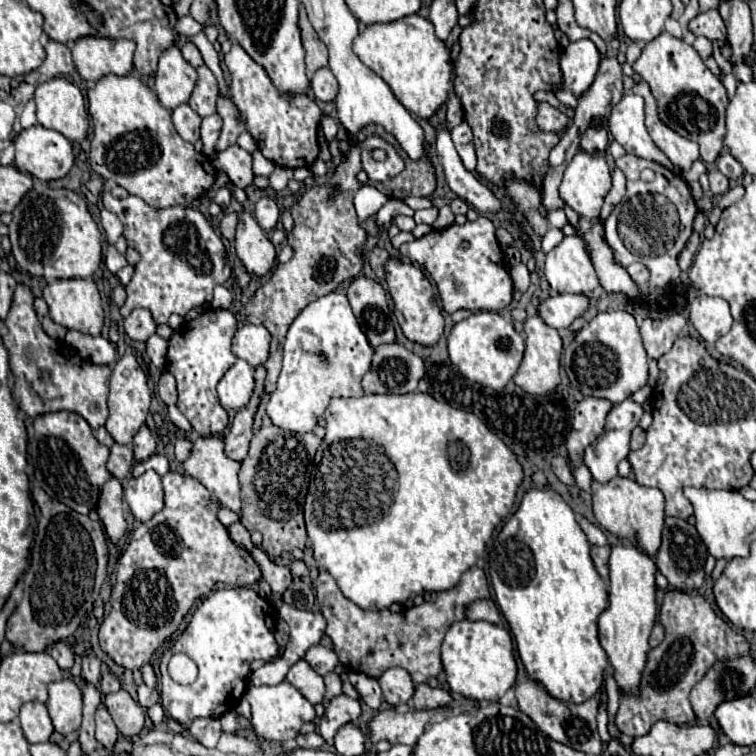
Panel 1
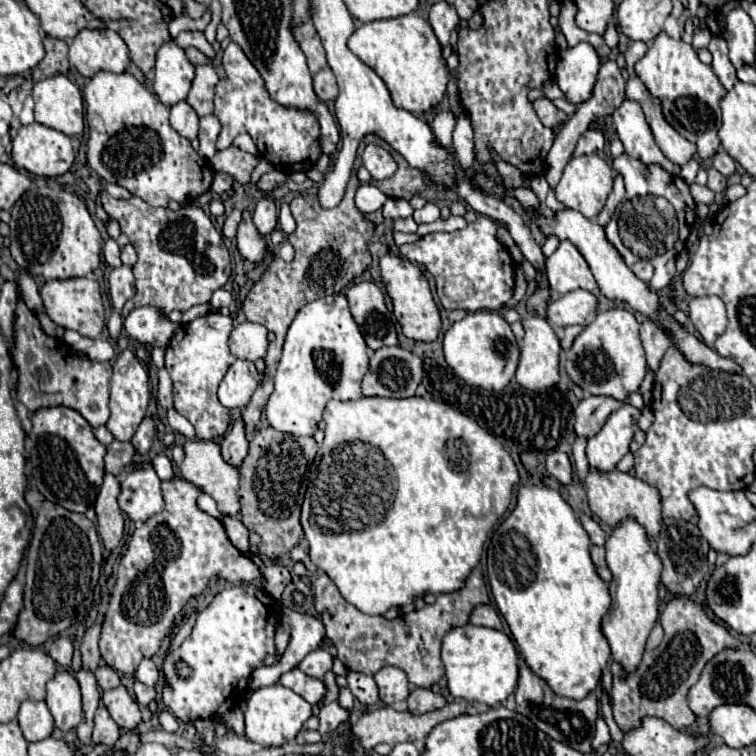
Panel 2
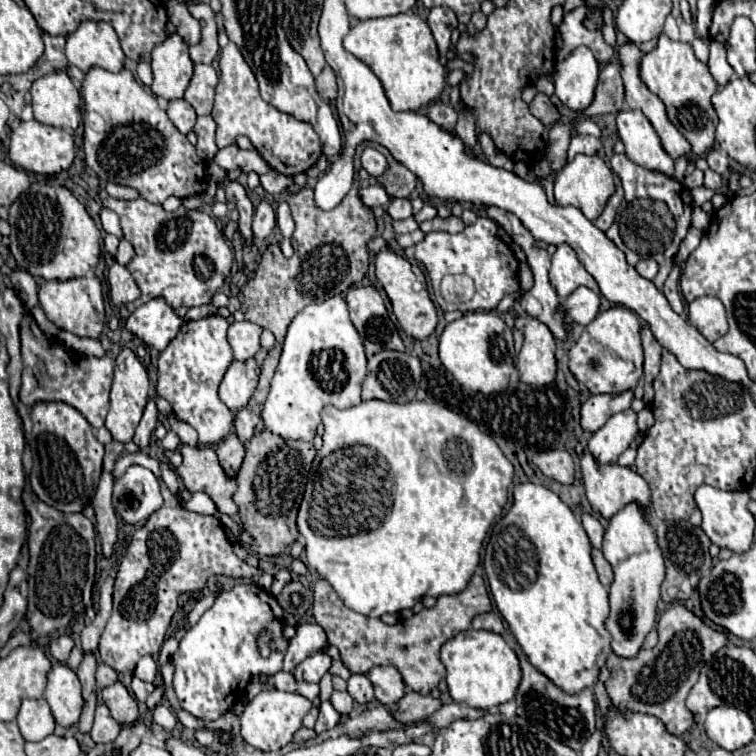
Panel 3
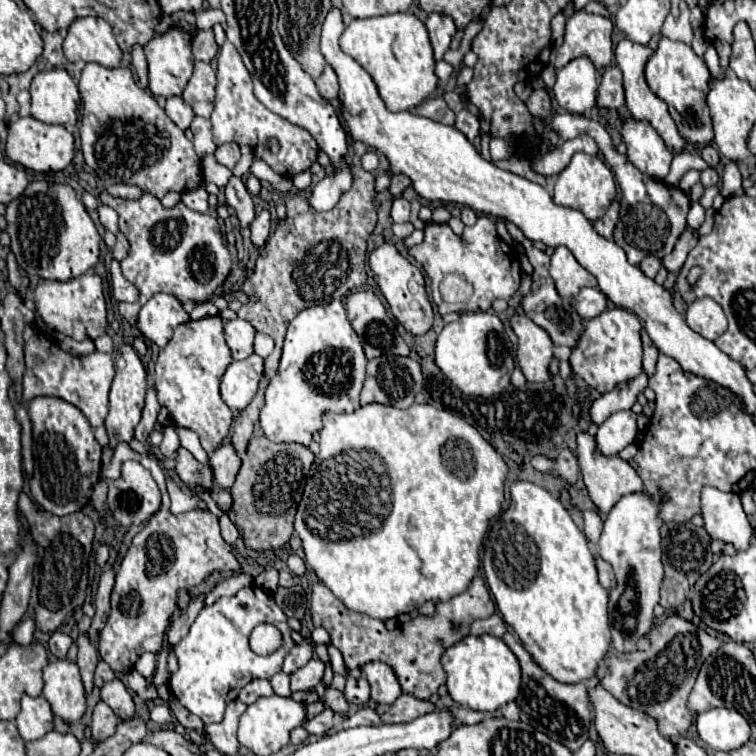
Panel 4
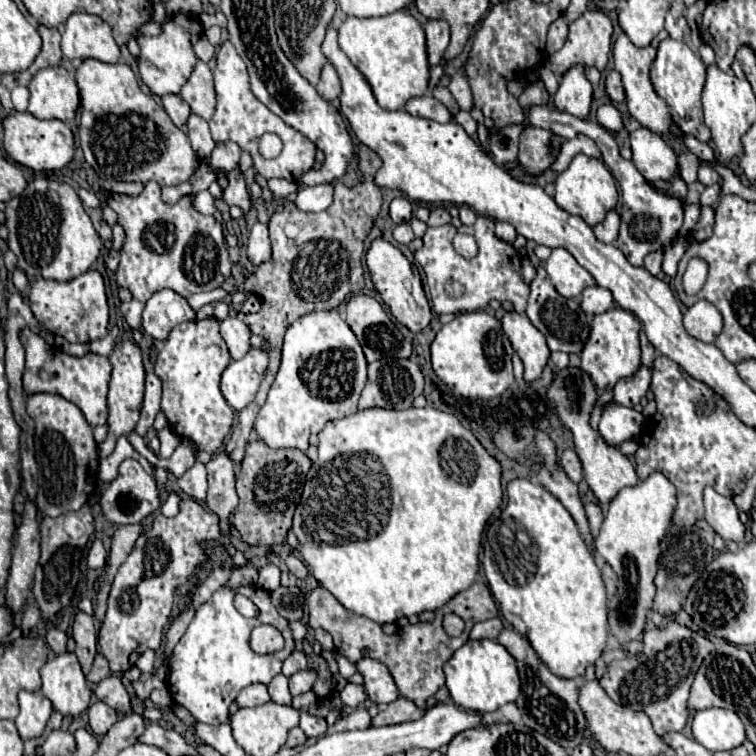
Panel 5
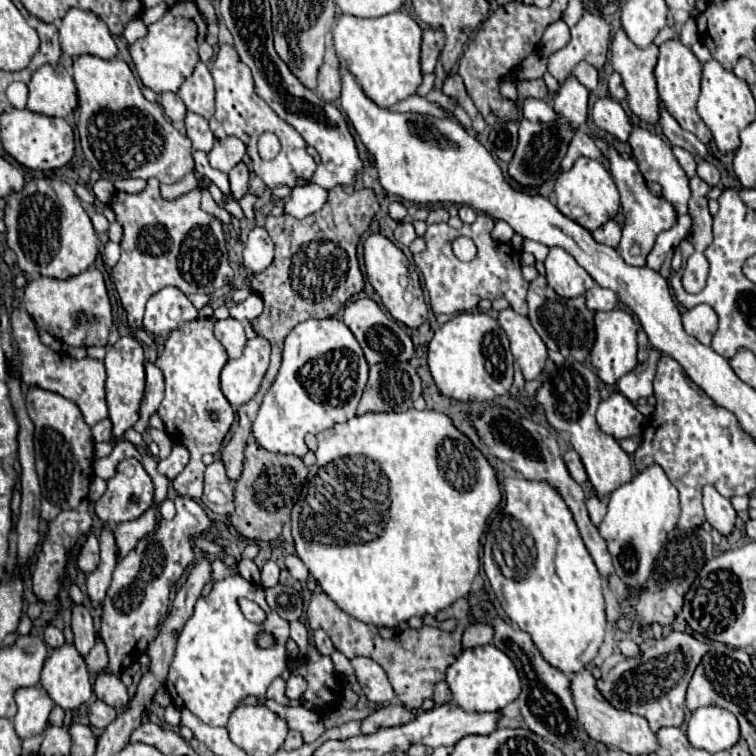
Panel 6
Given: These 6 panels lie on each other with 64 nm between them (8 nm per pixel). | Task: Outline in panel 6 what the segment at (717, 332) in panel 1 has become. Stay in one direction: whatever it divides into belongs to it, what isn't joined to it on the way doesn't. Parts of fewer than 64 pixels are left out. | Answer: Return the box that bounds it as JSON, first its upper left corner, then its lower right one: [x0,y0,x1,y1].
[682,304,718,346]

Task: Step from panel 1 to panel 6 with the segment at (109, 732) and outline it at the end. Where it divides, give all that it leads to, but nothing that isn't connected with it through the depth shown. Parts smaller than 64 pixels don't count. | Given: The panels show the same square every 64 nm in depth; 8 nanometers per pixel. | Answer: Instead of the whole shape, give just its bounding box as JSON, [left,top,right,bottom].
[88,700,116,730]

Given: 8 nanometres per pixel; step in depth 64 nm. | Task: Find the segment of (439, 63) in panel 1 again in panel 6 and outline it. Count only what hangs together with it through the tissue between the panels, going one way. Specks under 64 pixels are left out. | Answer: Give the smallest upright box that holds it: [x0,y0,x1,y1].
[334,12,422,108]

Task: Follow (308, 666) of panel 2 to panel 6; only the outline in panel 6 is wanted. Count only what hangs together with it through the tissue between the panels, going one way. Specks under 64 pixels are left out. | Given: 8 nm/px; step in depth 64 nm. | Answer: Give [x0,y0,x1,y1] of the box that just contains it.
[286,676,306,700]

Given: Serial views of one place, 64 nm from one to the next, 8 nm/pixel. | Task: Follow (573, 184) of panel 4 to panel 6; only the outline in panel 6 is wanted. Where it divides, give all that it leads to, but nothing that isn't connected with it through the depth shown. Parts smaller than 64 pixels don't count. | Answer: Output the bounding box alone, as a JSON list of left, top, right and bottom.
[556,158,620,232]

